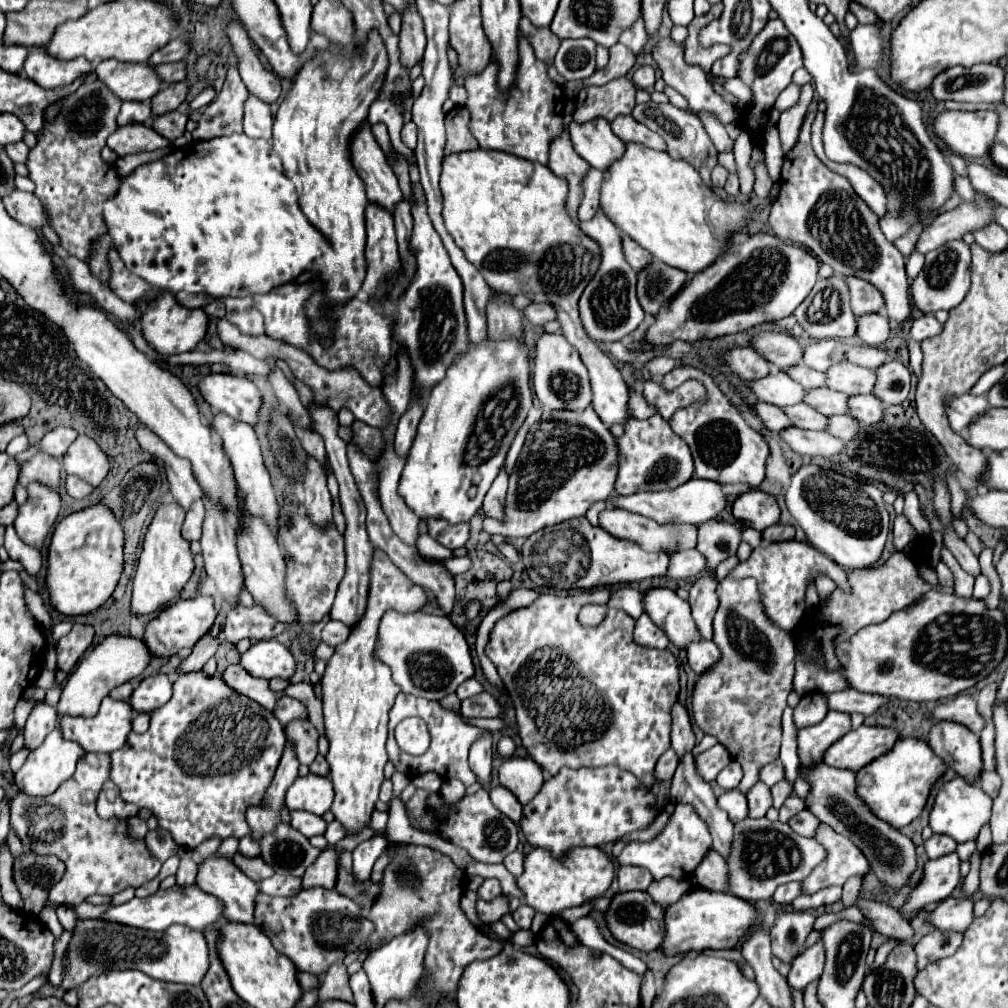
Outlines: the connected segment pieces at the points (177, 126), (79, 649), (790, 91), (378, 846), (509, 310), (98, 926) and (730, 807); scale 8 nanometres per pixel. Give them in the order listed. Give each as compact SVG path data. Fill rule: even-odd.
M174 110L174 112L168 112L164 116L158 116L154 118L152 126L156 132L160 132L164 138L168 138L170 142L174 142L176 138L180 138L186 130L186 122L188 122L188 116L184 110Z
M74 624L72 630L56 642L56 666L58 670L70 672L80 656L88 650L94 638L94 628L86 624Z
M790 84L778 98L776 98L776 108L778 110L788 110L790 106L794 106L798 102L798 96L800 96L800 86L798 84Z
M376 834L372 838L368 838L366 842L362 842L354 852L354 876L362 882L370 878L370 868L374 864L374 860L384 852L384 848L388 848L388 840L382 834Z
M496 292L488 298L486 322L492 338L502 338L508 334L522 336L522 312L514 308L512 298L504 292Z
M80 920L70 940L70 968L60 988L76 988L96 972L136 968L150 978L182 984L200 984L208 972L208 942L200 930L174 926L166 932L146 932L140 928L122 928L120 924L102 924L102 920Z
M738 788L728 790L722 796L718 796L718 806L728 812L728 816L730 816L732 822L740 822L740 820L744 820L748 816L746 796Z

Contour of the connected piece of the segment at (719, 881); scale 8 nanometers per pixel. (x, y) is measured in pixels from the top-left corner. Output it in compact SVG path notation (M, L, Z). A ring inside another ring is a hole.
M710 850L710 856L696 868L692 876L692 884L712 892L726 892L728 890L728 866L718 856L718 852Z

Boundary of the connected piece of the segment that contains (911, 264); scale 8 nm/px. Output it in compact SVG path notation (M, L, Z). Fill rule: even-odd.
M914 252L914 254L906 260L906 272L908 272L908 278L914 280L914 278L920 274L922 266L924 266L924 254Z

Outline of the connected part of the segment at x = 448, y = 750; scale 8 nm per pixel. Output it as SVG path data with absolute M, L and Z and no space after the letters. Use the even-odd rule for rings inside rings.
M398 694L392 710L390 710L390 724L388 724L388 758L394 762L396 770L410 776L410 774L424 774L424 772L438 772L438 774L444 774L446 778L458 778L462 780L466 786L474 784L476 782L476 774L470 770L468 766L468 748L470 748L470 742L474 742L478 736L482 734L480 728L472 726L472 724L466 724L462 720L462 716L454 710L448 710L444 708L442 704L438 702L428 702L428 700L422 700L422 698L416 698L416 696L410 696L410 694ZM408 716L418 716L422 718L428 728L430 728L430 736L432 736L432 742L430 742L430 748L426 750L426 754L422 756L410 756L406 752L402 752L400 748L396 748L396 740L394 740L394 728L398 722L402 722L404 718Z

